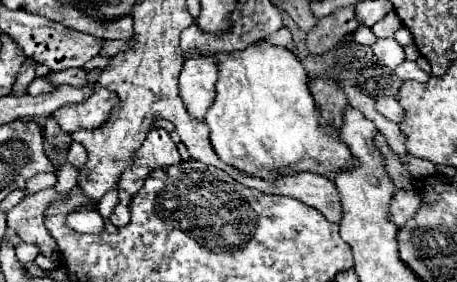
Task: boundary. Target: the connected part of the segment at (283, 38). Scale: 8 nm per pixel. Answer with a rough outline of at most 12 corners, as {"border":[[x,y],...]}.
{"border":[[285,27],[269,35],[273,46],[292,48],[292,36]]}

